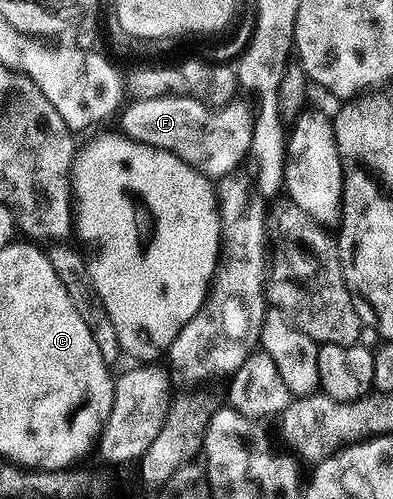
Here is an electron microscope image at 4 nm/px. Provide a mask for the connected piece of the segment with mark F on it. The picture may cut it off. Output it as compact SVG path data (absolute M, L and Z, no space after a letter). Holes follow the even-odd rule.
M169 94L154 99L138 98L121 111L118 121L121 133L129 140L140 141L182 158L211 180L233 173L252 147L253 107L237 98L219 109L212 109L186 94ZM131 104L131 105L130 105Z

